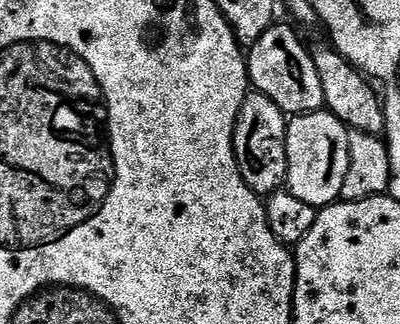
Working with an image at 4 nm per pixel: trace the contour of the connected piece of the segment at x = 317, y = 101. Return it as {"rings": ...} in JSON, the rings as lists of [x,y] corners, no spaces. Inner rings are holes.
{"rings":[[[273,23],[271,28],[262,34],[247,49],[248,78],[255,91],[266,94],[266,98],[279,106],[286,114],[300,116],[303,112],[318,112],[324,108],[322,82],[318,79],[318,70],[314,70],[312,53],[300,41],[297,29],[291,23]]]}

